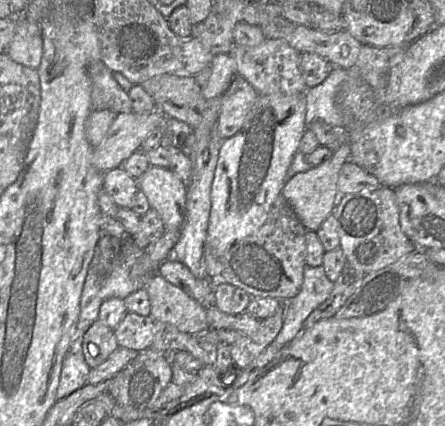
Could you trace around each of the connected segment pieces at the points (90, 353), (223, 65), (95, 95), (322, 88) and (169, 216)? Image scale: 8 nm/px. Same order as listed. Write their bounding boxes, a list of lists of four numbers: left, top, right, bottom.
[[83,319,118,369],[201,54,236,100],[87,61,132,115],[304,66,355,129],[137,166,188,230]]

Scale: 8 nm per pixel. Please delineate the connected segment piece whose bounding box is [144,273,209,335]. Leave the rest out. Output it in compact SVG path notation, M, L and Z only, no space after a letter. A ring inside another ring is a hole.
M156 273L144 286L150 305L150 316L155 321L175 326L190 335L202 335L208 329L206 309L181 288Z

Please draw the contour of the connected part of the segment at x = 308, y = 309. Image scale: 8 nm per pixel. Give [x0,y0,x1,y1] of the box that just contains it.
[270,265,333,345]

